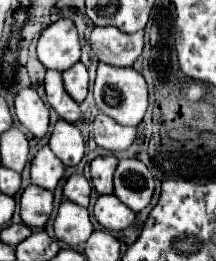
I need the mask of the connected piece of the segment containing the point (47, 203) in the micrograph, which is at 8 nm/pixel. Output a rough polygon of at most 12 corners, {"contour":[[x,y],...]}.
{"contour":[[27,186],[21,194],[21,220],[43,228],[53,210],[53,192]]}

